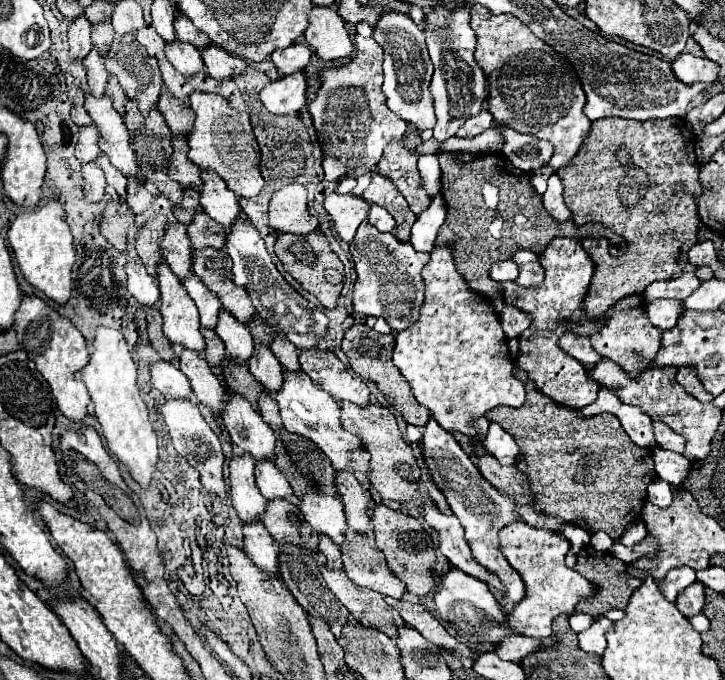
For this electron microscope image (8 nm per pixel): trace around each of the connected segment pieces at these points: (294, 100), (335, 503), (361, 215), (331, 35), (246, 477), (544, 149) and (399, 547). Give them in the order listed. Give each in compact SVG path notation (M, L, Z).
M302 71L268 83L260 91L260 101L270 113L296 115L306 105L306 79Z
M306 493L298 501L298 509L316 531L328 535L336 545L344 543L342 529L346 527L346 515L340 499L326 493Z
M332 193L330 197L324 199L322 207L328 211L328 215L332 217L334 229L338 233L338 237L346 243L350 243L354 239L354 233L358 229L358 225L368 217L368 203L362 197L354 197L354 195L338 195Z
M314 7L308 15L308 29L304 37L310 49L324 61L350 57L354 43L344 29L344 19L332 7Z
M246 453L234 455L230 461L230 501L244 523L260 519L266 509L266 499L254 483L254 463Z
M498 127L504 135L502 155L510 163L526 173L532 172L542 165L546 165L554 153L554 147L548 141L540 141L534 135L516 133L510 127Z
M378 505L372 511L372 531L376 535L376 545L386 555L386 563L388 563L390 571L406 585L408 593L422 597L436 585L434 575L432 575L436 557L434 557L430 535L422 529L416 531L416 523L418 523L418 519L404 515L400 511L392 511L386 505Z

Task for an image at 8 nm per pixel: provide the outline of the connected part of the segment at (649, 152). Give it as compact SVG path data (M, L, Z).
M608 117L590 125L590 135L586 135L586 143L578 149L574 161L556 173L564 183L564 199L574 213L574 223L578 227L586 223L602 223L614 233L614 241L612 237L600 237L596 239L596 245L582 245L596 267L584 299L586 317L602 317L614 301L644 293L644 289L658 279L674 279L684 273L688 265L688 251L698 243L696 231L700 225L698 207L694 201L694 195L700 193L700 163L694 155L694 147L696 135L686 129L682 119L630 121L622 117Z

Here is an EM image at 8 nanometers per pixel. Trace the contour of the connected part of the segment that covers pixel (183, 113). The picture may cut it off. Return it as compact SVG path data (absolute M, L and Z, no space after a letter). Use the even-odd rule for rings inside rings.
M168 87L162 89L162 95L158 99L158 109L164 115L168 127L172 129L172 133L188 133L190 125L194 123L194 111L190 107L188 101L180 101L176 99Z

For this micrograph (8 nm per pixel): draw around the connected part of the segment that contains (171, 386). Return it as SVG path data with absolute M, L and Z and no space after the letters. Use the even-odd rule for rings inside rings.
M166 361L152 363L150 381L164 397L174 397L174 399L190 397L190 383L174 361L172 363L166 363Z

